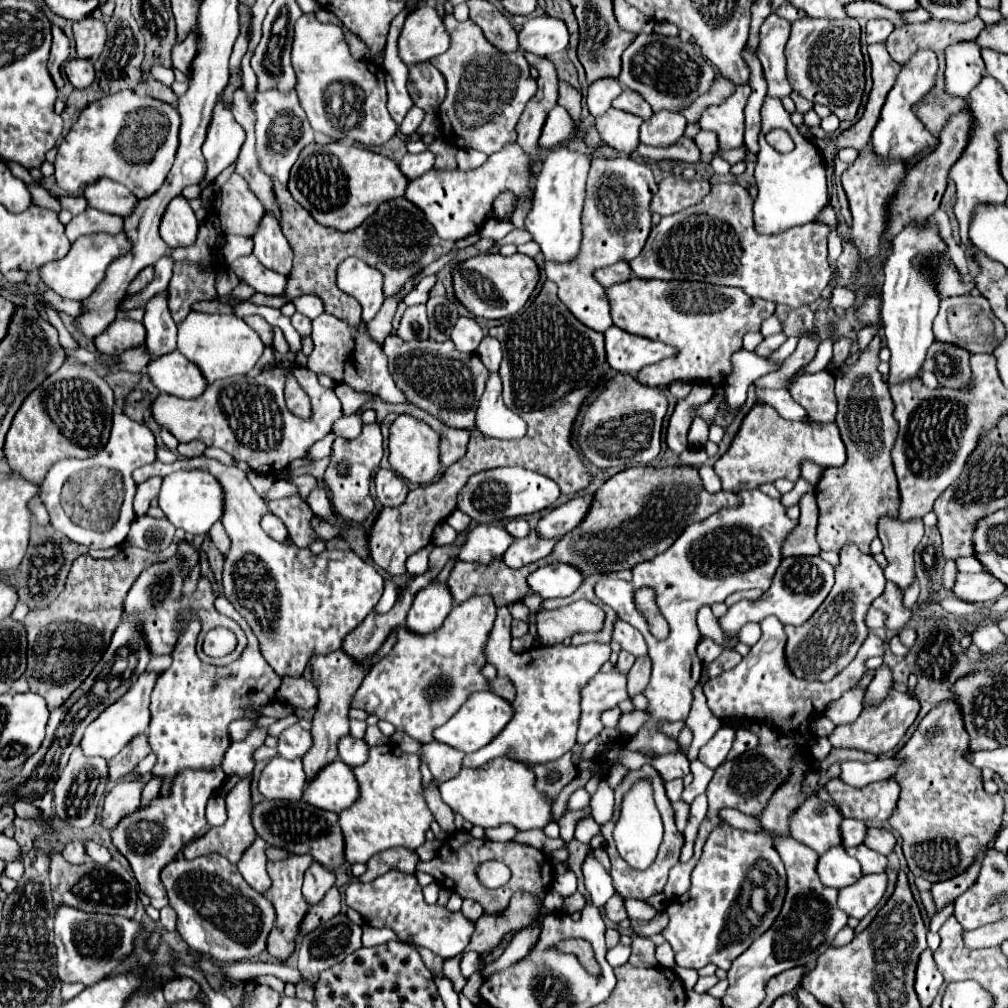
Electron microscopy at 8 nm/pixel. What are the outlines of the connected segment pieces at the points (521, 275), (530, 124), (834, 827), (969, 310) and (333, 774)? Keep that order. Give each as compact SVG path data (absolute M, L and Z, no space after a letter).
M499 253L477 255L467 261L457 261L453 267L455 297L475 315L483 319L513 317L523 309L539 283L539 265L535 259L515 253L503 257Z
M525 53L525 59L539 71L539 89L535 97L531 97L531 101L527 103L527 109L517 123L517 141L529 155L537 155L537 141L543 121L547 113L557 105L557 69L547 57Z
M811 797L809 801L805 801L797 811L795 815L791 817L791 837L797 839L799 843L805 843L807 847L811 847L815 853L823 855L827 853L831 847L837 847L841 845L841 821L843 821L843 815L829 803L821 801L819 797Z
M963 295L963 297L943 299L939 315L935 317L935 323L933 323L933 333L935 333L935 341L943 341L943 343L959 343L961 341L959 347L967 349L969 353L991 353L1005 339L1005 327L999 329L997 319L989 309L989 301L981 295L977 295L977 297Z
M343 761L327 765L327 769L323 769L323 773L305 787L303 799L323 811L341 813L349 809L359 799L359 785L353 769Z

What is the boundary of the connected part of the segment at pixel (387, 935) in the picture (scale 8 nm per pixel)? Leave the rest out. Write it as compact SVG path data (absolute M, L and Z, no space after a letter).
M361 925L363 927L363 945L371 947L371 945L379 945L385 943L389 939L397 939L395 933L391 933L391 929L375 929L371 925Z

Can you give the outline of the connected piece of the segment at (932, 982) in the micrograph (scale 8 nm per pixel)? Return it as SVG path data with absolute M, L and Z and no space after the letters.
M925 951L923 957L919 959L919 969L917 969L917 981L915 981L915 991L919 995L919 1001L923 1007L929 1007L933 997L937 995L939 987L943 983L943 977L933 961L933 953Z

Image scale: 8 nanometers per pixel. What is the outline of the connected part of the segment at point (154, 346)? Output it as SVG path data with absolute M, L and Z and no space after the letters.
M167 291L159 293L151 305L145 305L145 329L147 329L147 339L145 347L151 359L157 359L161 355L167 355L175 351L177 343L177 325L171 319L171 313L167 313Z

